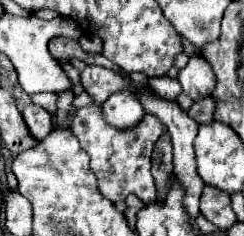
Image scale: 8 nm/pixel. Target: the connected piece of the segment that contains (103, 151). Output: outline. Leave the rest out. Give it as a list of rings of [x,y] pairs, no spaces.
[[[87,105],[77,109],[69,129],[77,135],[81,147],[89,153],[91,171],[97,177],[99,193],[103,197],[115,203],[127,199],[127,195],[135,195],[145,205],[149,205],[155,199],[155,185],[151,177],[151,153],[159,135],[167,131],[167,127],[155,115],[145,115],[143,121],[135,125],[135,129],[115,129],[113,125],[107,125],[107,121],[103,121],[103,113],[97,105]]]

